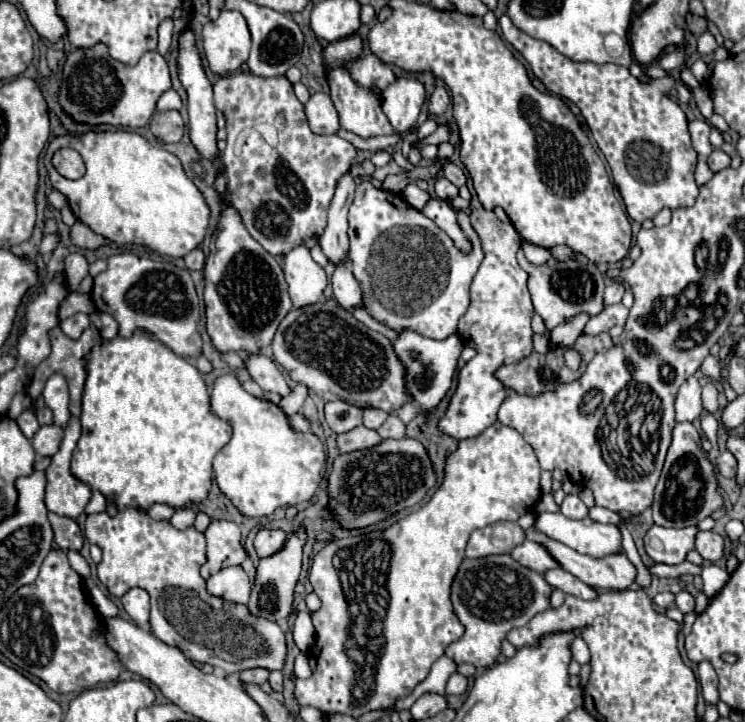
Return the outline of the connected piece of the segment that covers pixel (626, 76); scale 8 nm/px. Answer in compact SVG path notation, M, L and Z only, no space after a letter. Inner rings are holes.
M509 16L499 18L499 26L503 30L503 38L521 52L521 56L531 64L531 70L547 86L547 90L551 90L553 94L567 98L579 106L587 126L591 128L601 152L605 154L605 158L609 162L613 180L623 196L627 214L635 222L655 218L655 214L665 206L675 210L679 206L695 204L697 194L699 194L695 178L693 178L695 164L697 164L697 152L691 146L691 136L687 130L687 118L685 118L683 110L679 108L677 102L673 102L669 98L669 90L675 86L673 78L665 76L659 80L651 80L649 84L641 84L639 79L631 76L629 68L625 68L625 66L617 66L617 64L599 66L595 62L575 62L575 60L559 54L551 44L547 44L543 40L535 40L535 38L527 36L523 30L519 30L509 20Z

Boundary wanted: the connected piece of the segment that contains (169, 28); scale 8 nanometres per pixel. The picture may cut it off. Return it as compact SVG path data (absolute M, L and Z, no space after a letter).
M171 18L161 20L161 24L159 24L159 46L157 46L157 50L161 54L167 54L169 44L171 44L171 34L173 34L173 20Z

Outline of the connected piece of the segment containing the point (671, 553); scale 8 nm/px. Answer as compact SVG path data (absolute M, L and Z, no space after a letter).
M653 526L645 534L645 550L657 564L681 564L689 550L695 548L697 526L663 528Z

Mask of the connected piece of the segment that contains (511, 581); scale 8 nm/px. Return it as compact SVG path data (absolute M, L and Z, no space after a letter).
M509 554L465 558L451 586L453 612L465 626L465 634L457 642L451 642L445 654L457 664L467 662L475 668L489 668L495 664L507 632L527 624L537 612L549 608L551 590L539 572L521 566Z

